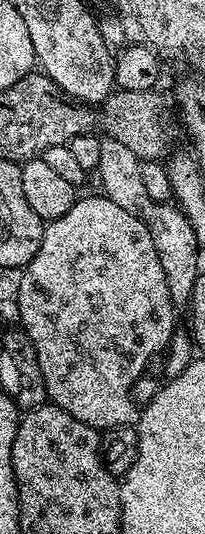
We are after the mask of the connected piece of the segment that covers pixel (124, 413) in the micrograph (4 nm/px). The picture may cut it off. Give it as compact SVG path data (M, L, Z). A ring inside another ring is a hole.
M106 196L86 197L75 200L74 206L64 215L60 215L54 221L49 222L43 228L40 251L22 269L22 278L19 283L19 313L17 320L20 322L20 329L26 333L35 348L36 359L39 361L40 371L43 372L44 383L46 384L47 398L53 404L58 405L72 419L80 419L80 423L88 423L88 427L105 431L112 427L121 425L134 425L137 422L140 412L140 405L134 402L130 392L134 384L142 377L142 372L150 365L153 357L161 358L170 347L170 341L176 332L174 325L176 310L169 298L168 282L164 277L164 268L157 255L156 244L152 241L148 227L135 213L129 213L122 207L116 207Z

